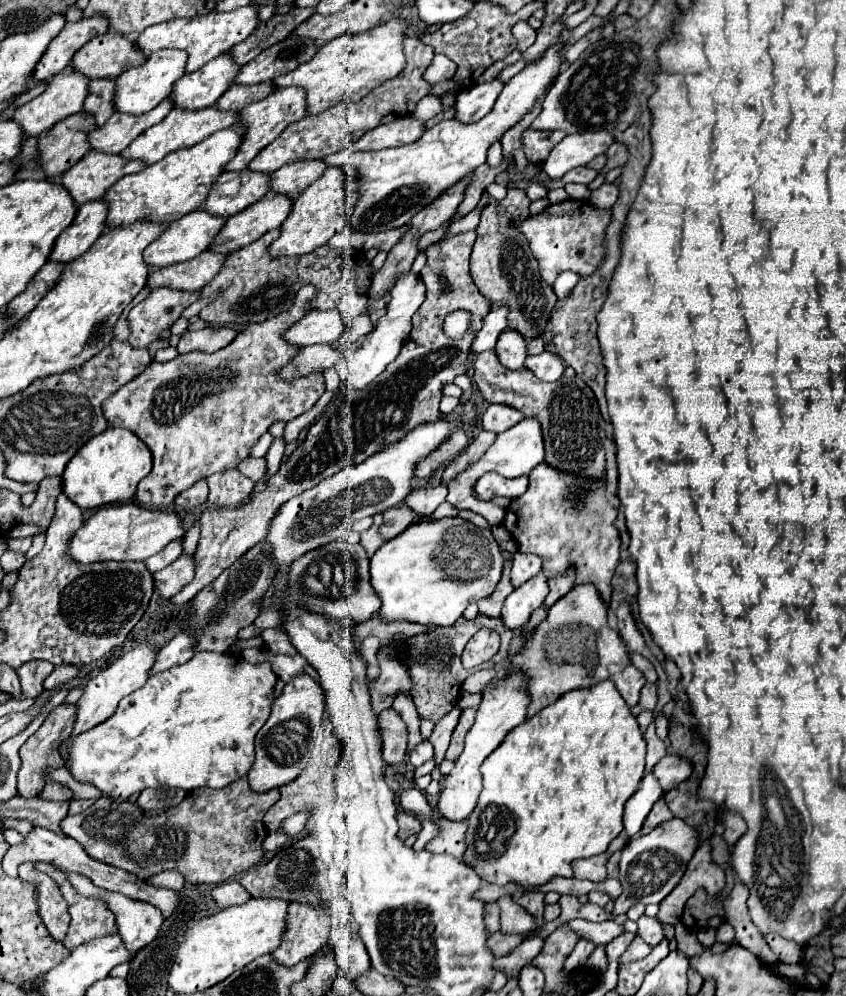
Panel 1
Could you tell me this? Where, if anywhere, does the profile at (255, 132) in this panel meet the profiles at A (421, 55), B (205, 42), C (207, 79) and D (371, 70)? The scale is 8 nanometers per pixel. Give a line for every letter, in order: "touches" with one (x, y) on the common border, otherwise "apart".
A: touches (275, 138)
B: apart
C: apart
D: touches (302, 90)

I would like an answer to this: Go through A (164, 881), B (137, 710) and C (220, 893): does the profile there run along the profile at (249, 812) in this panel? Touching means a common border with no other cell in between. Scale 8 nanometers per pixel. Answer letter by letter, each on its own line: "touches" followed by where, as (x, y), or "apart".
A: touches (168, 870)
B: touches (218, 787)
C: touches (225, 880)

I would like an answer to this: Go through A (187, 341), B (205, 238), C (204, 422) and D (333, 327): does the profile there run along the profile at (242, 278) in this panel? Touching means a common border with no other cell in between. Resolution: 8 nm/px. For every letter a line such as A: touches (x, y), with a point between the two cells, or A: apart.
A: touches (224, 324)
B: apart
C: touches (289, 306)
D: touches (325, 308)

